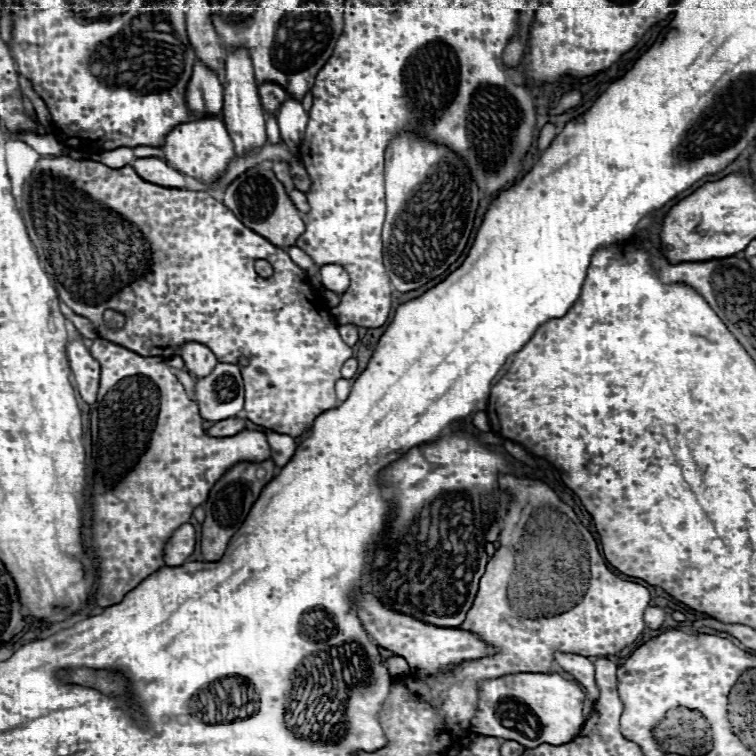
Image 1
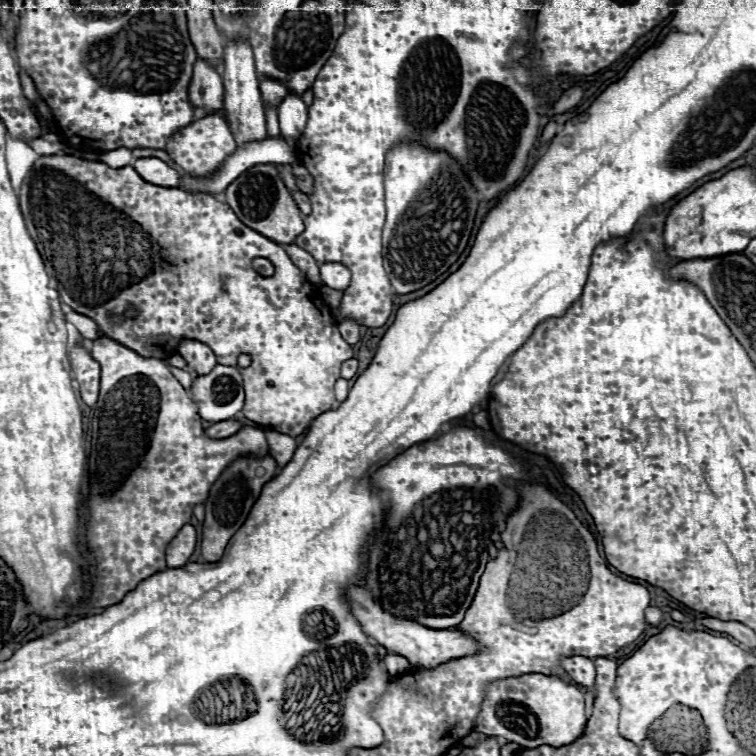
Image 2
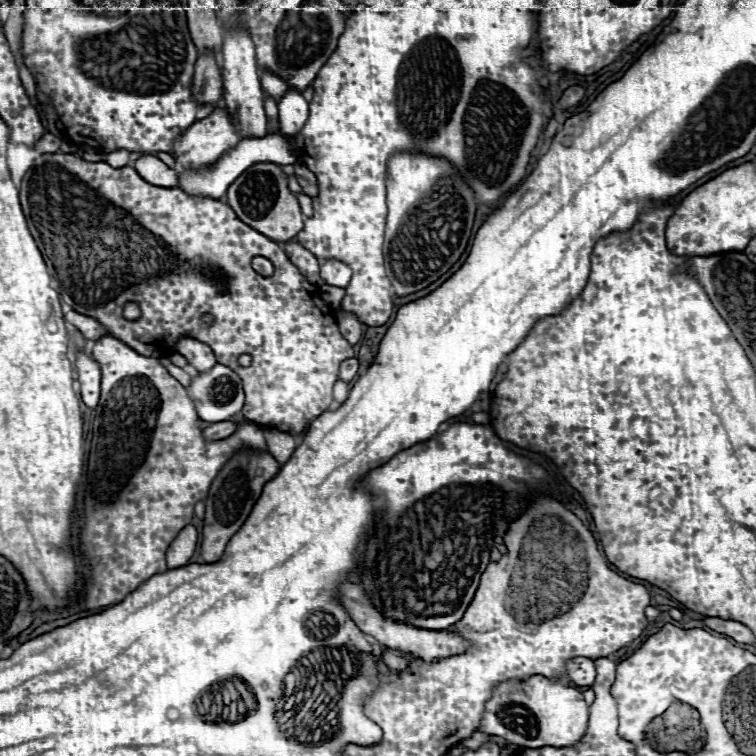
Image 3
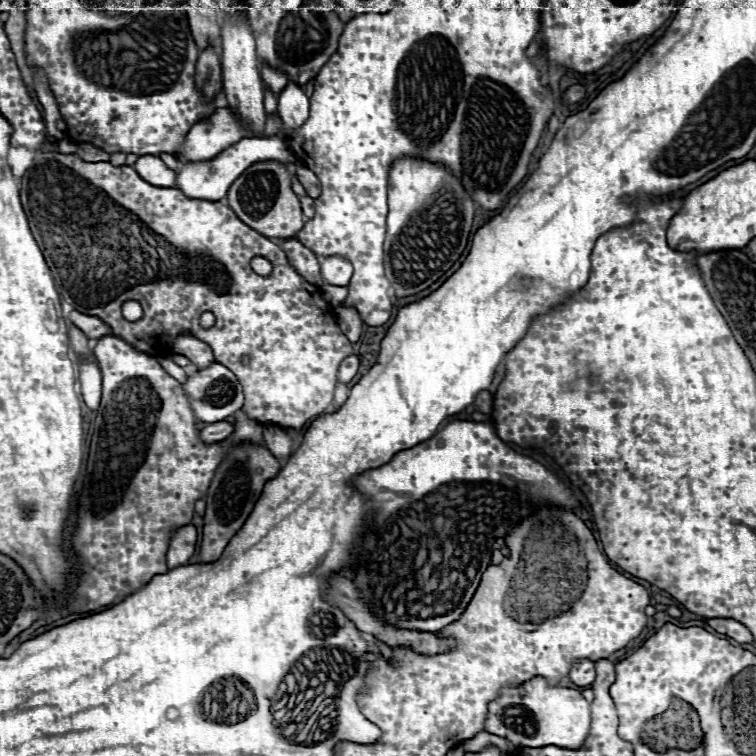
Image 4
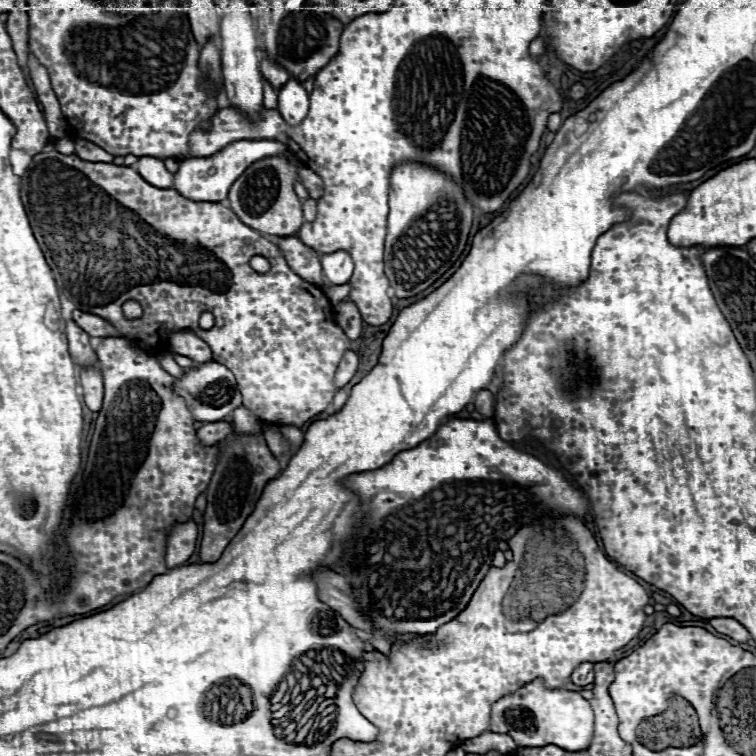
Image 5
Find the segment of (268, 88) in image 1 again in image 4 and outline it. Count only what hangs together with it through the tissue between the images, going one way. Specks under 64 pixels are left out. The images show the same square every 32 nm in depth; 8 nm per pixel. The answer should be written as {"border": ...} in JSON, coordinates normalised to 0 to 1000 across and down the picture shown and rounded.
{"border":[[[347,85],[344,87],[344,98],[347,98],[347,106],[349,111],[368,127],[378,111],[381,111],[381,101],[376,101],[376,95],[365,93],[365,90],[354,90],[354,85]]]}

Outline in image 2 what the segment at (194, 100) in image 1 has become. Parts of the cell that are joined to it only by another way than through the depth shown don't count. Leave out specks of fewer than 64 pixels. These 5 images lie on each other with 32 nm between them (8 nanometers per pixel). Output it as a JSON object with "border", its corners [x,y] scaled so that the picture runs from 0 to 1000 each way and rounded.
{"border":[[[259,79],[249,124],[259,143],[275,143],[278,148],[294,143],[296,114],[283,85],[278,85],[275,79]]]}

